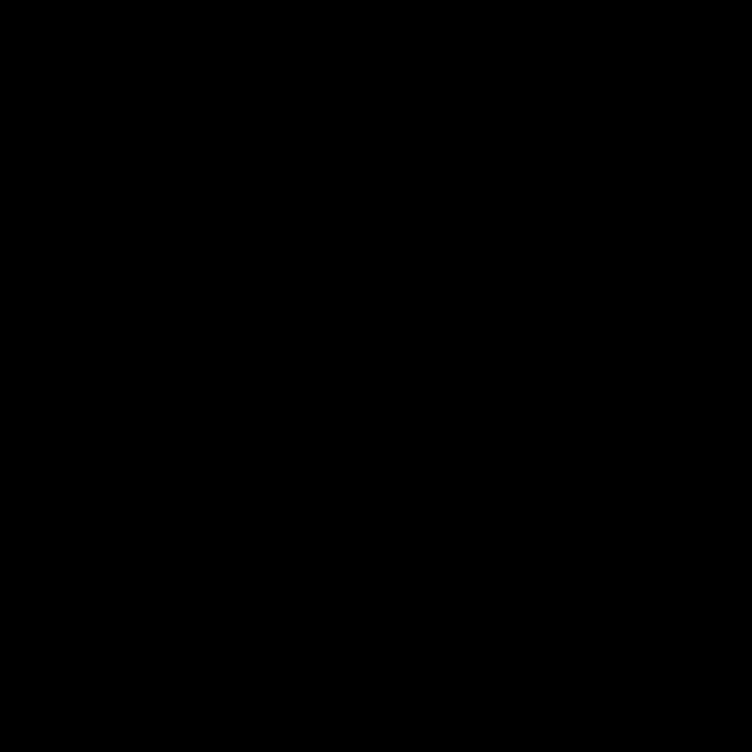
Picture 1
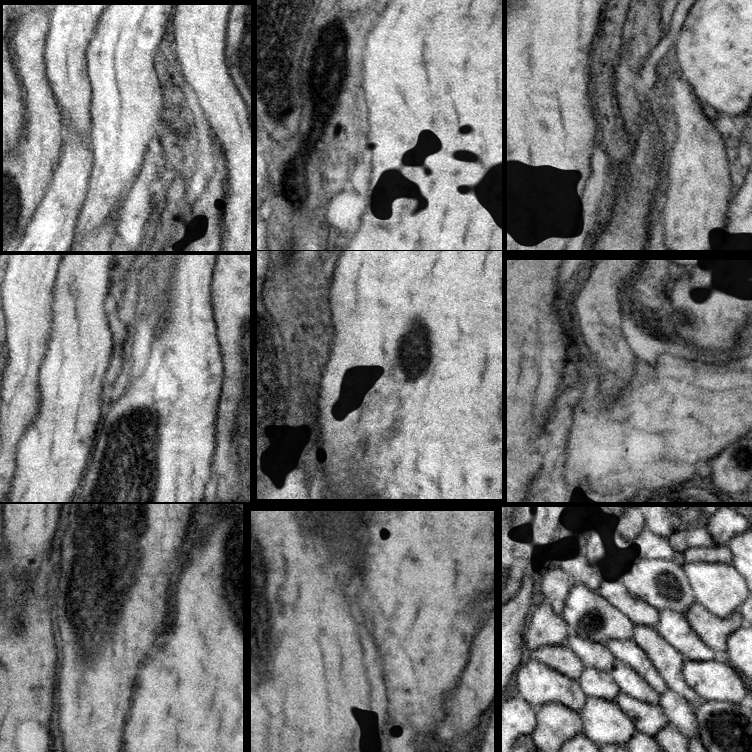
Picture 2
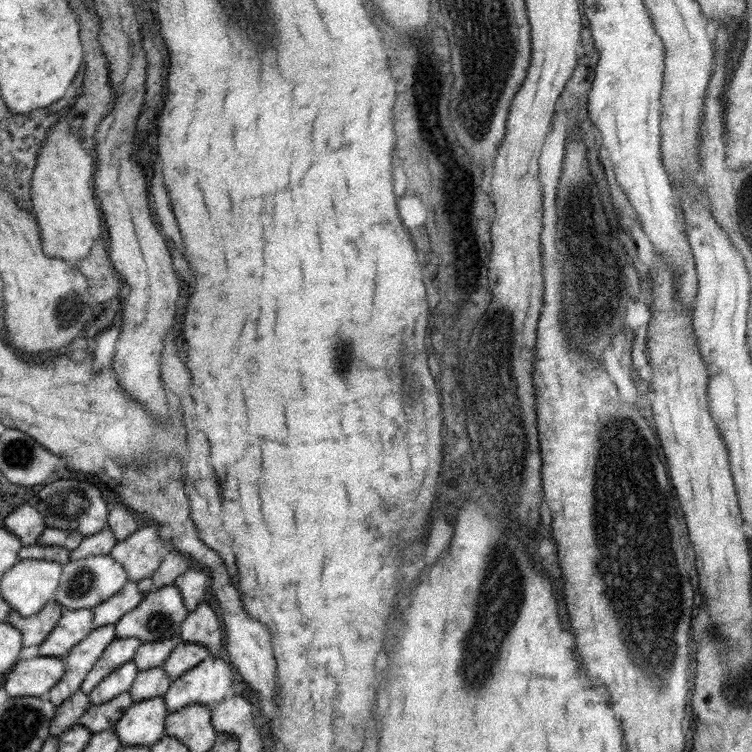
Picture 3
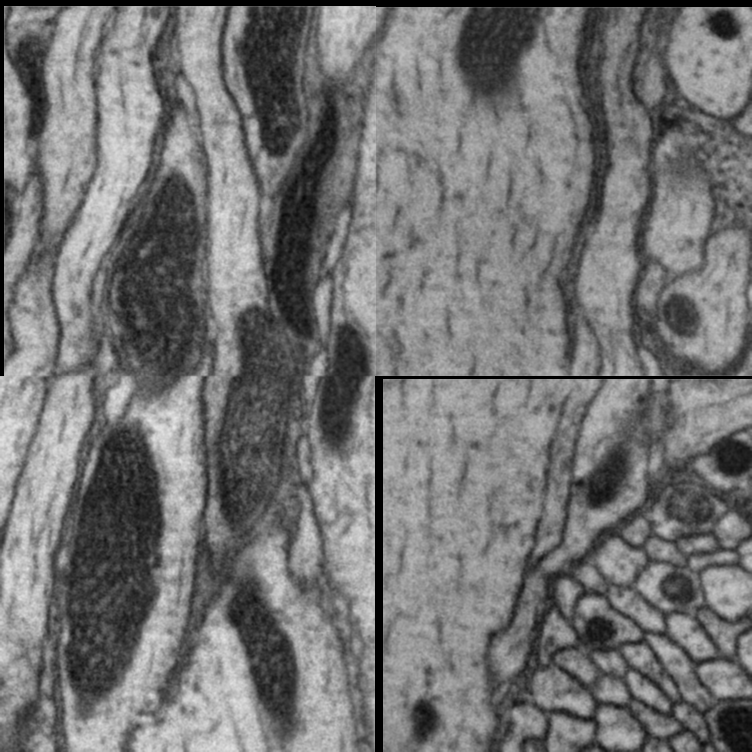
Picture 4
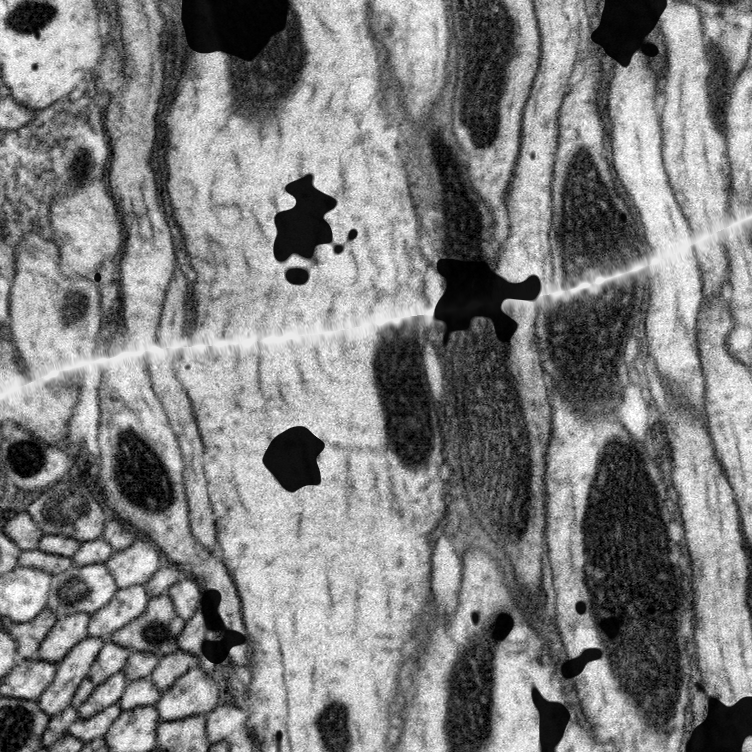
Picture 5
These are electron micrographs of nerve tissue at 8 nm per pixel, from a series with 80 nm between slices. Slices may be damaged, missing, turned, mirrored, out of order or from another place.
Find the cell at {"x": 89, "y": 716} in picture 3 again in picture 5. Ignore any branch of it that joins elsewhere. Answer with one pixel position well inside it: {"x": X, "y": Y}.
{"x": 88, "y": 729}

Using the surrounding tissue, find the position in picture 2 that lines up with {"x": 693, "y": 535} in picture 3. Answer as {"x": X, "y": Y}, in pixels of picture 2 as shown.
{"x": 50, "y": 537}

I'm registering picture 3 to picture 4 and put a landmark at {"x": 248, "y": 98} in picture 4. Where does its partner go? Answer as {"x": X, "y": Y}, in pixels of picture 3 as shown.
{"x": 506, "y": 92}

